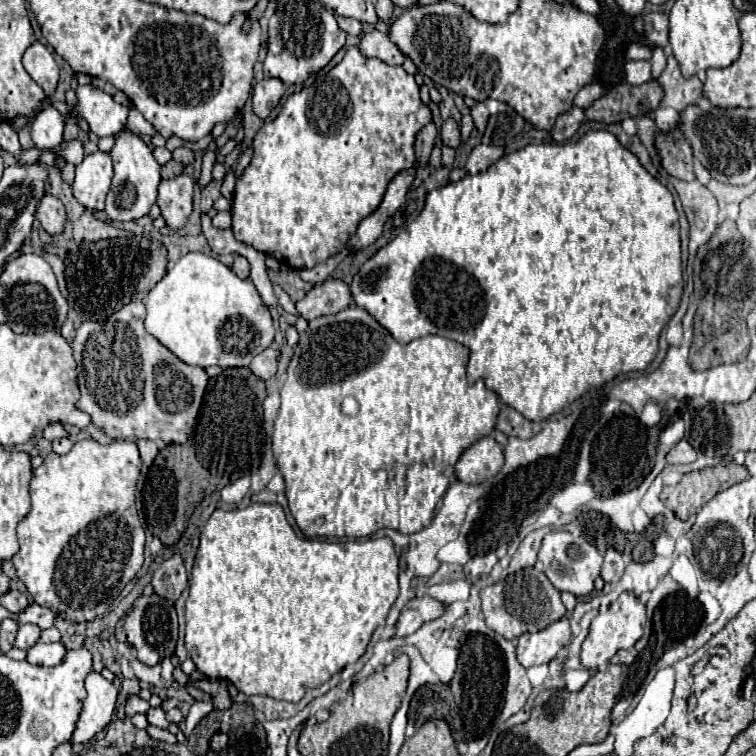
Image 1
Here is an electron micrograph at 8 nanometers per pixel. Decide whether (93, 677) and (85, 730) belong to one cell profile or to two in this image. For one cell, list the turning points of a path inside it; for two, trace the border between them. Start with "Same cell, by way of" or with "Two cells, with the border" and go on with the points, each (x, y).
Same cell, by way of (93, 704)

